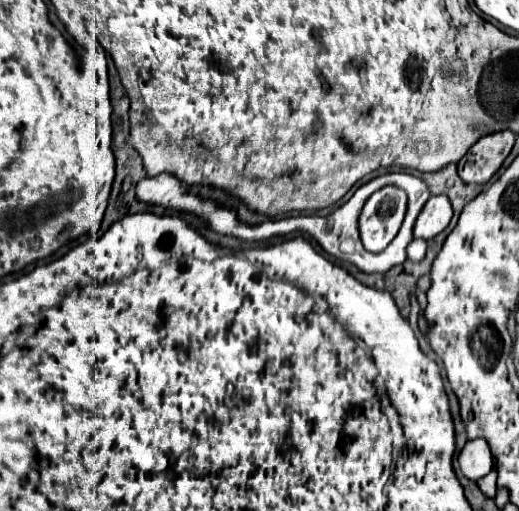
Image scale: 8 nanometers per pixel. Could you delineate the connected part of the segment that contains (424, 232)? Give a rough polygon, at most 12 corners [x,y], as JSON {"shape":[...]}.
{"shape":[[431,196],[417,216],[413,236],[431,240],[451,222],[447,196]]}

